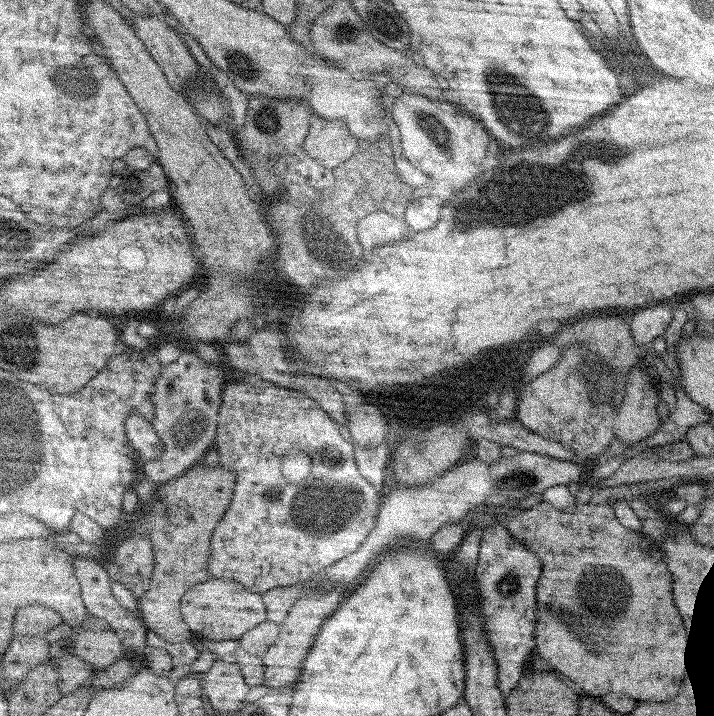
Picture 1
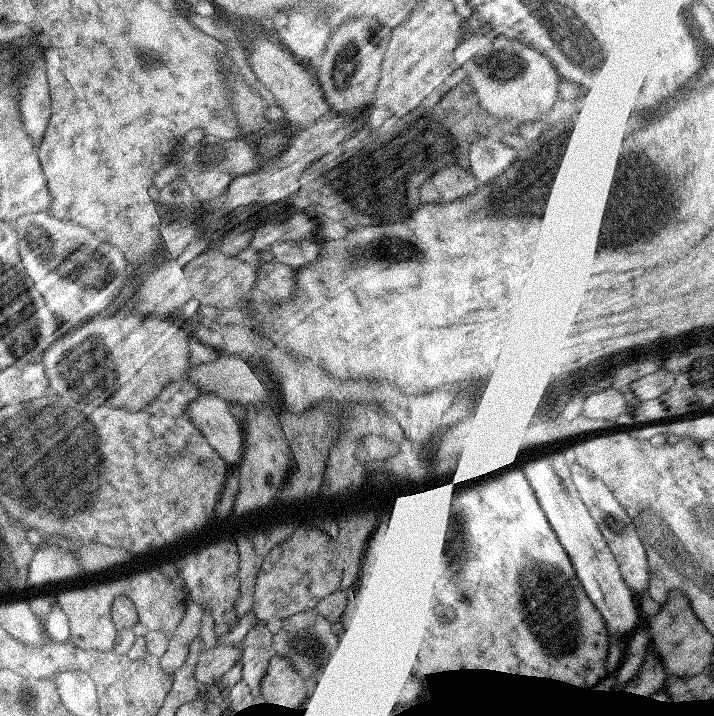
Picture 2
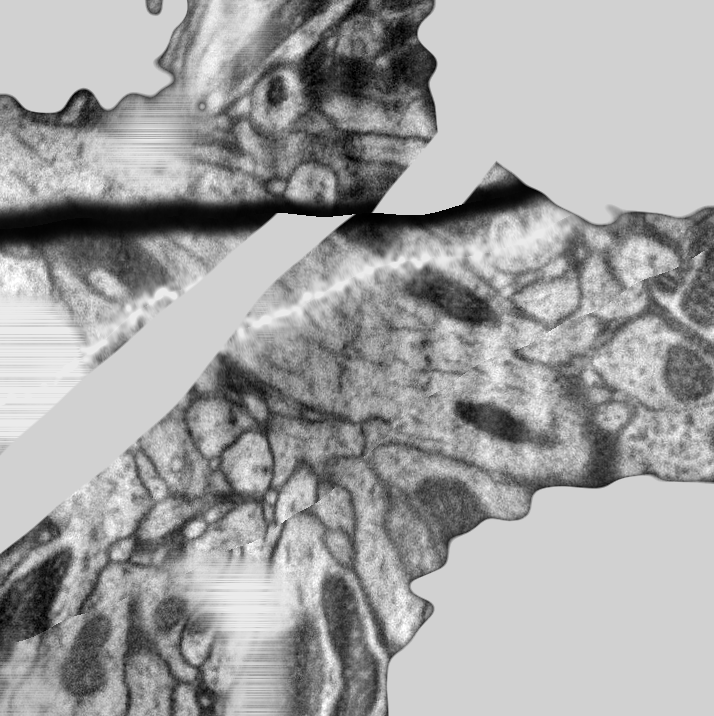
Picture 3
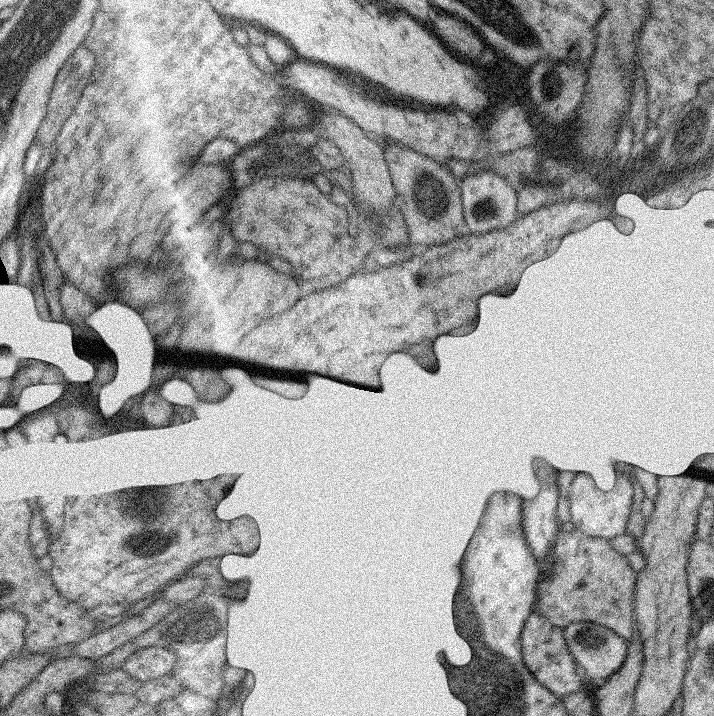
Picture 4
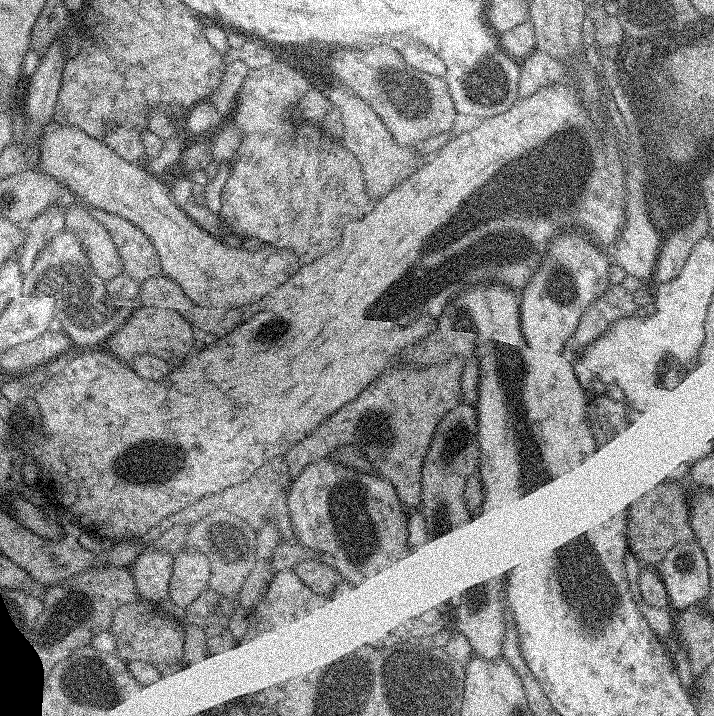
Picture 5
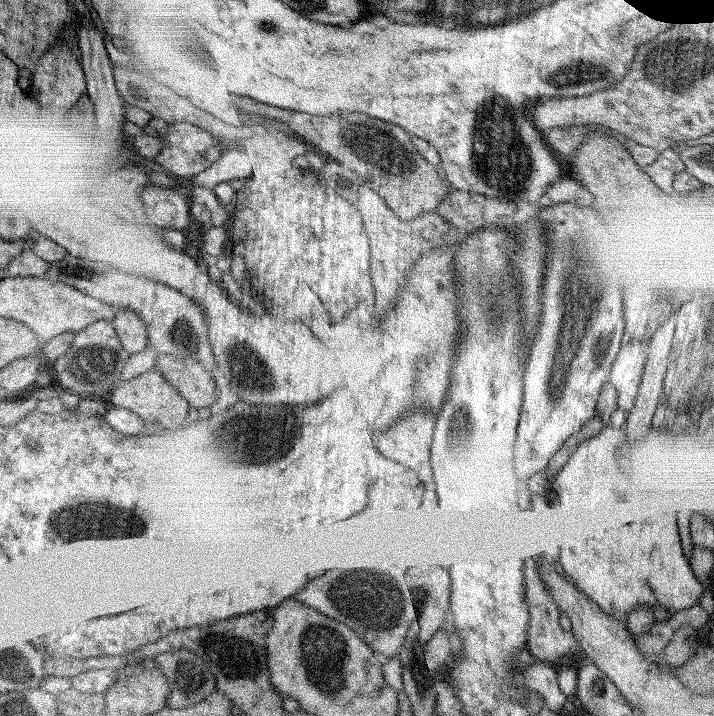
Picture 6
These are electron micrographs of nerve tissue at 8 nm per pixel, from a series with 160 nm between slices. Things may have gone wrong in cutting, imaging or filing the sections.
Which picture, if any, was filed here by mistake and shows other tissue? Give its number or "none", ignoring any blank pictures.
none

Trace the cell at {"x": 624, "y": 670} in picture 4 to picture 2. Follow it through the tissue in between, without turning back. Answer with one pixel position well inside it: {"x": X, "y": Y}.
{"x": 651, "y": 677}

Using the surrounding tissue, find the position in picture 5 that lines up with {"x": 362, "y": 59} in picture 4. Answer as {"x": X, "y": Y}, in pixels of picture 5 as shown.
{"x": 336, "y": 13}

